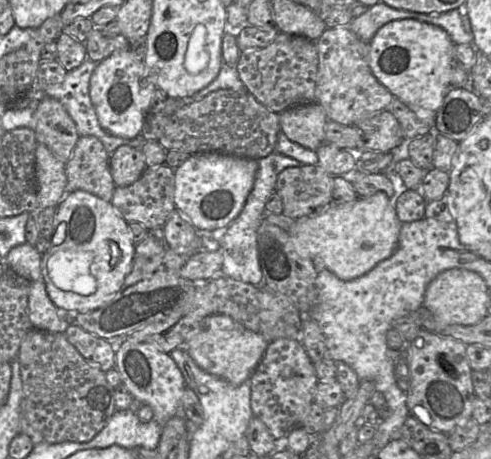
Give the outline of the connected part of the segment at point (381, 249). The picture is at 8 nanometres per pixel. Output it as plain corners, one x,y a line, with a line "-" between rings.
377,192
342,205
329,205
316,215
297,218
286,232
294,251
311,260
317,273
327,269
340,280
350,281
366,274
393,254
401,225
389,197

